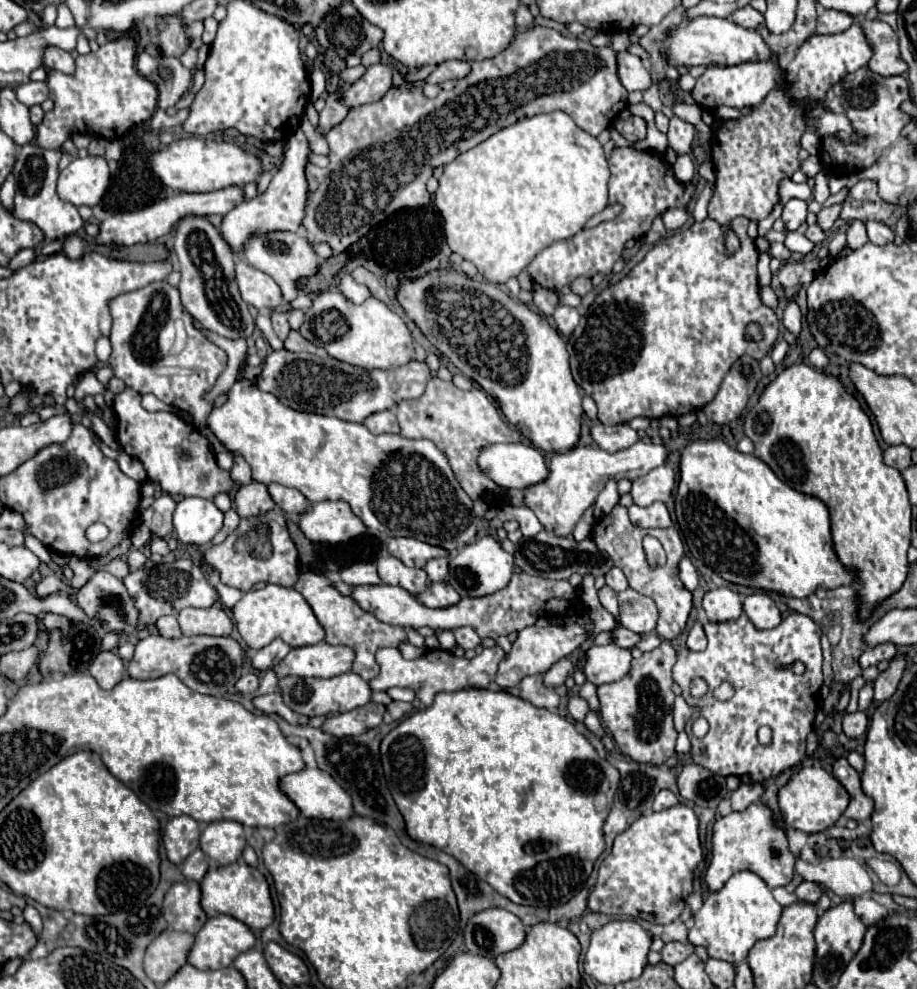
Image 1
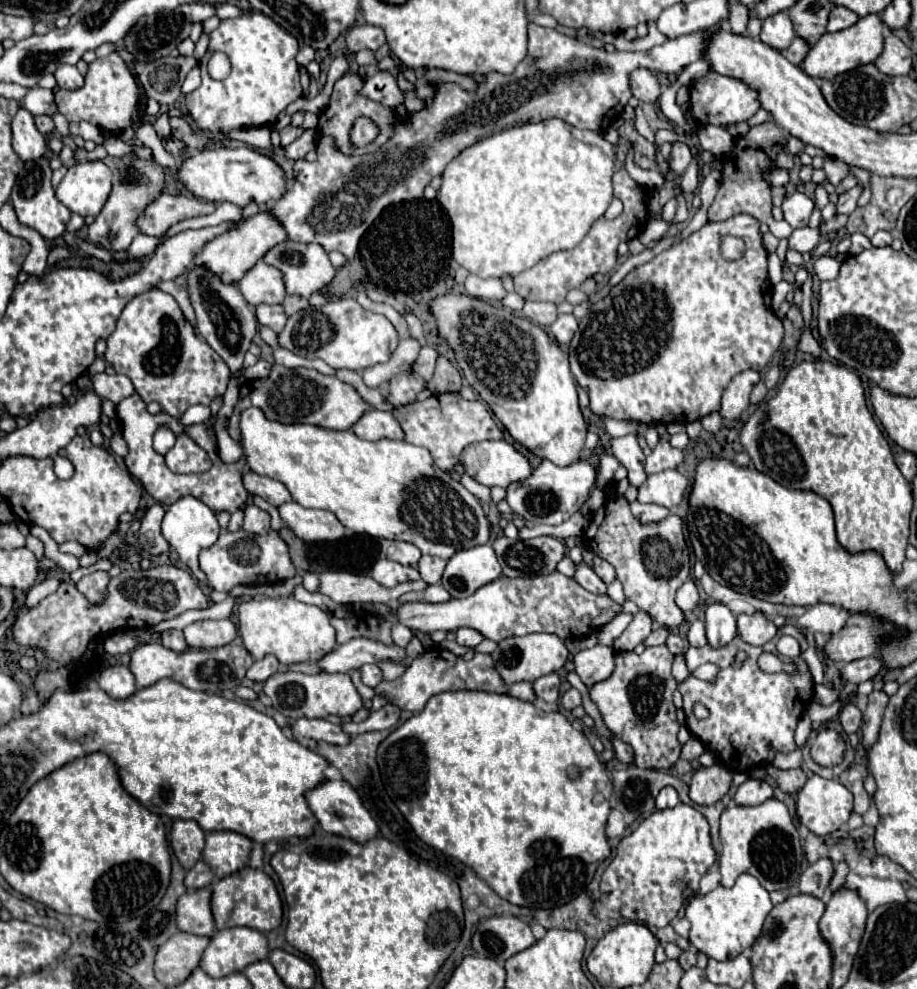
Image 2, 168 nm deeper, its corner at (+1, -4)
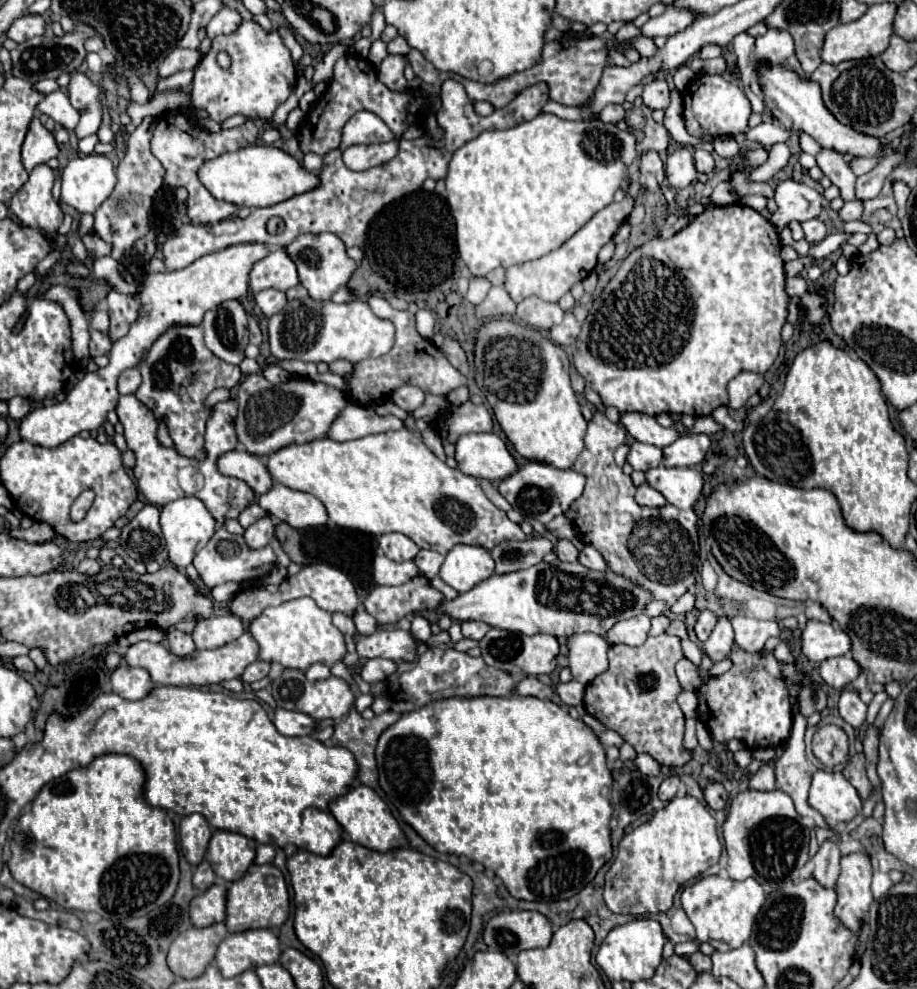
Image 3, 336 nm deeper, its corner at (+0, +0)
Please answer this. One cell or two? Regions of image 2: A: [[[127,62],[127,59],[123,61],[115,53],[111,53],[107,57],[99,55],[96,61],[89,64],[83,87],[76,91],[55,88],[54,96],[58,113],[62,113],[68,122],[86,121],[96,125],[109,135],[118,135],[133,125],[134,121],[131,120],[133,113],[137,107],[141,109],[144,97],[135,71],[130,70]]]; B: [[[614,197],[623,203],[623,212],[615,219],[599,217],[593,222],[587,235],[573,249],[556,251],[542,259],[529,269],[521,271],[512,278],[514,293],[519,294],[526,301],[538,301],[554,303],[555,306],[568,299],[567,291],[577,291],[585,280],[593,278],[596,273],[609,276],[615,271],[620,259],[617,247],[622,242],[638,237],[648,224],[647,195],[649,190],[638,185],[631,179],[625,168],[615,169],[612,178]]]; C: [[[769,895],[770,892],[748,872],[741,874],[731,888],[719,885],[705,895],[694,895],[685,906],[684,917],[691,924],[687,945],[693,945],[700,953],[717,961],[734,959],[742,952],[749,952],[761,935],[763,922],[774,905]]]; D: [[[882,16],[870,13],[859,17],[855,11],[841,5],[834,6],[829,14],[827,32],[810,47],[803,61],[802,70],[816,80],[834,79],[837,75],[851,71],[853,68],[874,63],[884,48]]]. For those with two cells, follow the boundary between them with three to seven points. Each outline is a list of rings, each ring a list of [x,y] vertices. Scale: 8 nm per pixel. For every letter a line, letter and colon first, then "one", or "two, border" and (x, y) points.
A: one
B: one
C: one
D: two, border (859, 17), (847, 28), (827, 32)

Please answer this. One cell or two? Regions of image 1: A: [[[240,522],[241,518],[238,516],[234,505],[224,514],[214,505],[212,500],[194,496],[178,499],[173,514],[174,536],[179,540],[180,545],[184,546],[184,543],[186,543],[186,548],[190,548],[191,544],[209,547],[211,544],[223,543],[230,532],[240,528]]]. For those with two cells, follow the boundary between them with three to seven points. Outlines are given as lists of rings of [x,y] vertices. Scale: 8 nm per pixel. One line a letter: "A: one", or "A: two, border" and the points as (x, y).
A: two, border (224, 514), (222, 526), (211, 538), (211, 543)

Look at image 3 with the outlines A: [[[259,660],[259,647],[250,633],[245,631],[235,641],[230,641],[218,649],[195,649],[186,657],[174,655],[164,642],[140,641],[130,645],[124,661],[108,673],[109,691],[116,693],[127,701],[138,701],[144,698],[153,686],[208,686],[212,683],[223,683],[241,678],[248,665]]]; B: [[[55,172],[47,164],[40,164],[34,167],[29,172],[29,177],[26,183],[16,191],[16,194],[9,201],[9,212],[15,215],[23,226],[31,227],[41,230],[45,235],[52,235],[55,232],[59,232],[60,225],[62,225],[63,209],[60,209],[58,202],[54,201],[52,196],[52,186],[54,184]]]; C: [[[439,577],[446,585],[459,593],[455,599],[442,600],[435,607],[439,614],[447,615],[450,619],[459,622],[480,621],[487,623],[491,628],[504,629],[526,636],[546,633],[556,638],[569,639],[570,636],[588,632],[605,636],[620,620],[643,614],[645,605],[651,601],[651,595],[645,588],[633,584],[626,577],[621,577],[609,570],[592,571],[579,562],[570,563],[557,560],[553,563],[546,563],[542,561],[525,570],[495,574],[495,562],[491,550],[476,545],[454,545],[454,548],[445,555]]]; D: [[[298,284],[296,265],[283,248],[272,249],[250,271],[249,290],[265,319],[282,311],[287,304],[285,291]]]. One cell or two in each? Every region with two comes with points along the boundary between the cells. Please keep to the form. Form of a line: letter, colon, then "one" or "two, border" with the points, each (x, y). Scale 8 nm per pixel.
A: two, border (124, 661), (132, 666), (143, 668), (149, 675), (153, 685)
B: one
C: two, border (494, 574), (476, 584), (459, 594)
D: two, border (284, 292), (276, 288), (263, 288), (253, 296)

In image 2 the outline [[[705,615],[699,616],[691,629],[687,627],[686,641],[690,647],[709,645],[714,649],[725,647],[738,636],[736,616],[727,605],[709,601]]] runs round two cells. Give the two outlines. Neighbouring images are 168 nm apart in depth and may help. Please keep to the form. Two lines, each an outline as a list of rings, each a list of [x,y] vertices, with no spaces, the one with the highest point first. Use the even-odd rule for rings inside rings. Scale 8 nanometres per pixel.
[[[709,601],[708,604],[705,615],[702,614],[708,645],[714,649],[725,647],[738,636],[736,616],[723,603]]]
[[[699,616],[699,619],[695,623],[691,623],[691,629],[687,627],[686,641],[690,647],[704,647],[708,644],[706,637],[706,625],[703,617]]]

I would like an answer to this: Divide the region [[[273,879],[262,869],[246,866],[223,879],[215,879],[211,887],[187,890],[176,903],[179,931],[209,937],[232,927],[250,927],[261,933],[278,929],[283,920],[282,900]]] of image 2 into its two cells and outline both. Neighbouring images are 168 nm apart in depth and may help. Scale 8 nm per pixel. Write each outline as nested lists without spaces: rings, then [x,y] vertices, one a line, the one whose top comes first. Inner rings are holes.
[[[246,866],[241,871],[223,879],[215,879],[211,884],[211,907],[216,930],[232,927],[250,927],[261,933],[278,929],[283,920],[282,900],[273,879],[262,869]]]
[[[212,888],[187,890],[176,903],[179,931],[209,937],[216,933],[211,907]]]

